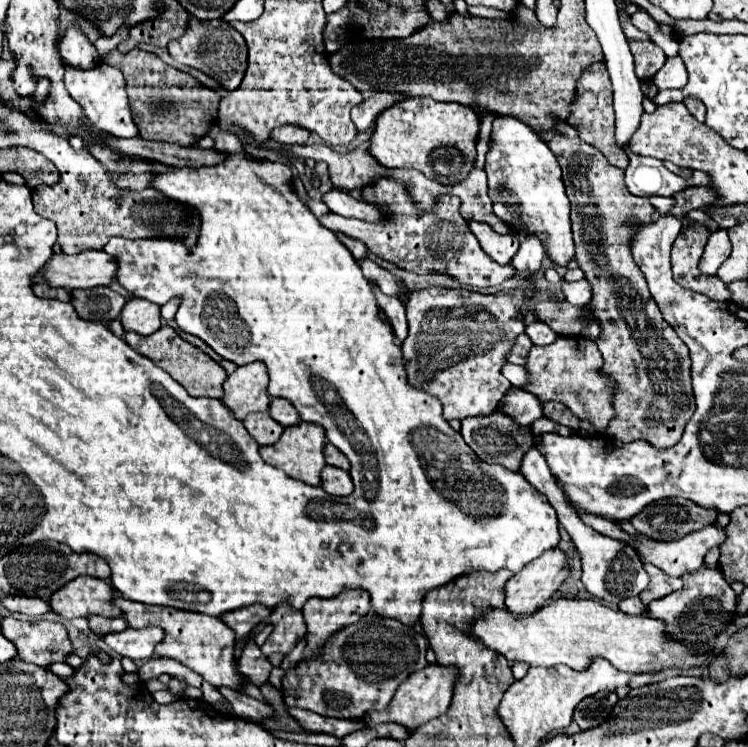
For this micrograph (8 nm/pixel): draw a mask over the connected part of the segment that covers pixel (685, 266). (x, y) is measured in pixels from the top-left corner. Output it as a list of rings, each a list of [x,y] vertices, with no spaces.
[[[690,222],[688,232],[680,234],[672,246],[674,280],[694,292],[706,294],[712,300],[732,300],[728,286],[718,276],[706,276],[698,270],[698,258],[708,240],[708,228],[702,222]]]

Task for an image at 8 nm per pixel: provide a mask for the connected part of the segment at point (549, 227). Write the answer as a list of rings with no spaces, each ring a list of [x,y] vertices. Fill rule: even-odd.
[[[496,116],[492,122],[492,142],[486,152],[484,170],[488,174],[490,198],[498,218],[510,222],[518,232],[534,232],[548,246],[548,256],[566,266],[574,254],[570,230],[570,200],[562,184],[562,170],[556,154],[546,146],[536,130],[514,116]]]

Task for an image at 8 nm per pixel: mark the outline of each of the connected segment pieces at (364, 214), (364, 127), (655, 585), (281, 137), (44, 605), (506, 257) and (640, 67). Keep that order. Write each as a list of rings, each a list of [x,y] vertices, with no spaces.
[[[330,190],[324,198],[324,204],[338,216],[344,218],[358,218],[358,220],[384,220],[384,216],[380,216],[380,212],[376,212],[374,204],[364,204],[356,198],[352,198],[350,194],[346,194],[344,190]]]
[[[372,92],[364,102],[360,102],[358,106],[352,108],[352,122],[358,128],[358,134],[366,134],[372,130],[376,118],[392,108],[394,104],[402,102],[404,98],[408,98],[408,94],[404,92]]]
[[[644,564],[644,570],[650,574],[650,584],[648,588],[640,594],[644,604],[650,604],[656,598],[662,598],[674,590],[682,588],[682,580],[680,578],[672,578],[666,572],[660,572],[660,568],[656,568],[654,564]]]
[[[286,124],[276,128],[270,138],[280,144],[306,144],[310,138],[310,132],[304,128],[296,128],[294,124]]]
[[[4,596],[2,604],[10,610],[10,612],[22,612],[28,616],[42,616],[46,612],[50,612],[48,602],[40,600],[36,596]]]
[[[470,220],[468,222],[472,234],[478,238],[482,250],[498,264],[510,264],[512,256],[518,250],[518,238],[516,236],[502,236],[498,232],[494,232],[494,228],[488,228],[488,224],[484,222],[476,222]]]
[[[630,40],[630,52],[634,54],[636,76],[640,80],[650,80],[666,62],[666,54],[654,42]]]

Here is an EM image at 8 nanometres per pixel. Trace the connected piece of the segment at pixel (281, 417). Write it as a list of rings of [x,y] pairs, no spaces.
[[[272,398],[270,402],[270,416],[280,422],[282,426],[292,426],[300,422],[300,414],[296,414],[296,408],[290,400],[282,400],[282,398]]]

